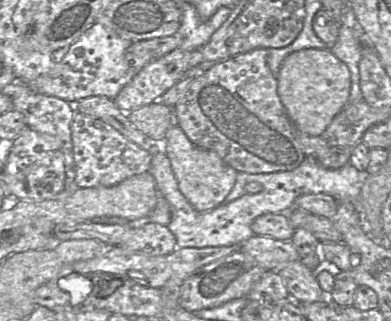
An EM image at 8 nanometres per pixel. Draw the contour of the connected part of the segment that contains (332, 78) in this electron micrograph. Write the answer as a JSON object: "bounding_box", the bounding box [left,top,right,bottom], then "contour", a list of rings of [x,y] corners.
{"bounding_box":[276,49,351,136],"contour":[[[302,49],[289,54],[276,76],[278,95],[294,128],[310,136],[321,135],[348,102],[351,76],[348,67],[330,49]]]}

